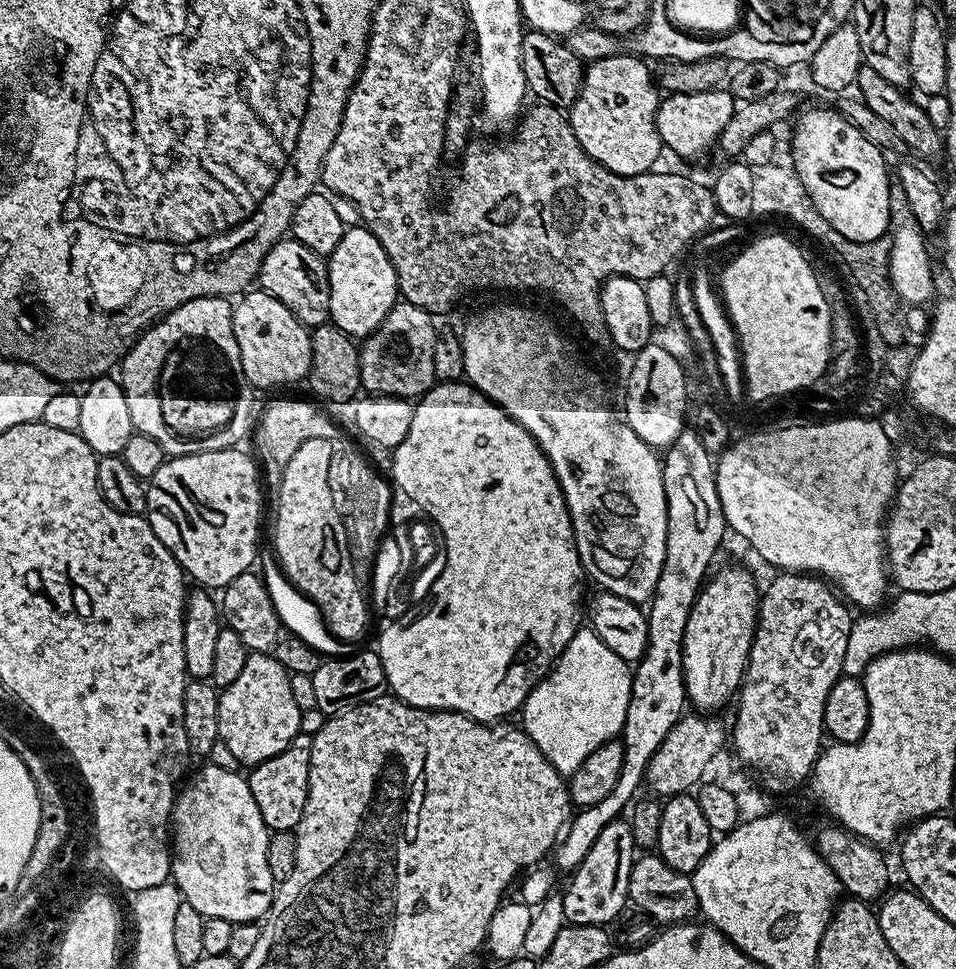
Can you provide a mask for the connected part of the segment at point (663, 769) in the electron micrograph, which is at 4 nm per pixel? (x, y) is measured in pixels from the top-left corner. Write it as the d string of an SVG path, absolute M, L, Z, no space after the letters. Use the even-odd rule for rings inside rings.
M704 714L681 716L670 734L666 734L662 746L658 746L654 758L650 758L647 787L652 787L657 792L653 793L660 798L691 793L705 779L704 771L711 766L712 759L719 754L723 744L726 744L726 728L716 718L709 718Z

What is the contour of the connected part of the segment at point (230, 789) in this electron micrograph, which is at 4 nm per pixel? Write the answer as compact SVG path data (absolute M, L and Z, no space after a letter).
M205 763L205 768L192 780L189 788L179 789L176 804L172 807L172 823L170 825L170 847L172 850L172 874L171 879L180 890L183 903L194 906L206 918L226 918L226 922L232 925L250 924L260 922L268 915L268 909L272 906L274 895L274 881L270 874L270 866L266 866L266 846L270 830L262 822L262 814L258 814L258 802L254 802L254 794L250 794L250 786L243 775L233 769L222 769L219 766Z

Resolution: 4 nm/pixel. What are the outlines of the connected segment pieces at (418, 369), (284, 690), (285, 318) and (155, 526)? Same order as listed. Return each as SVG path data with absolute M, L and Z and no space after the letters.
M398 302L369 336L363 337L360 349L360 387L374 396L419 398L437 383L434 374L434 342L438 328L432 325L433 313L407 302Z
M253 652L246 667L229 688L220 692L218 702L220 741L226 744L237 765L255 766L274 758L300 732L300 711L290 694L290 673L277 662L275 655Z
M252 290L235 301L232 310L234 338L242 358L242 370L253 389L272 388L275 384L303 381L312 365L312 338L304 327L278 298L263 290Z
M233 446L222 450L214 450L213 452L199 452L189 456L174 456L165 459L161 468L146 484L148 498L146 519L148 524L154 530L154 534L158 534L162 546L166 546L166 550L170 550L170 554L174 554L174 558L179 562L185 573L191 579L193 576L200 583L197 585L208 590L223 590L230 582L234 582L234 578L238 578L238 574L249 571L253 567L252 563L256 560L256 539L260 536L260 488L262 489L262 480L258 475L257 461L249 453L248 457L246 453L239 452L240 450L239 447Z

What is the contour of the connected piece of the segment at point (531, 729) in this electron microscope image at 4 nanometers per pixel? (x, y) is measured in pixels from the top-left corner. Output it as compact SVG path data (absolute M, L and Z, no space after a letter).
M584 626L570 638L550 674L524 699L522 727L561 776L573 776L598 746L623 733L632 674L630 664L617 659L598 634Z

